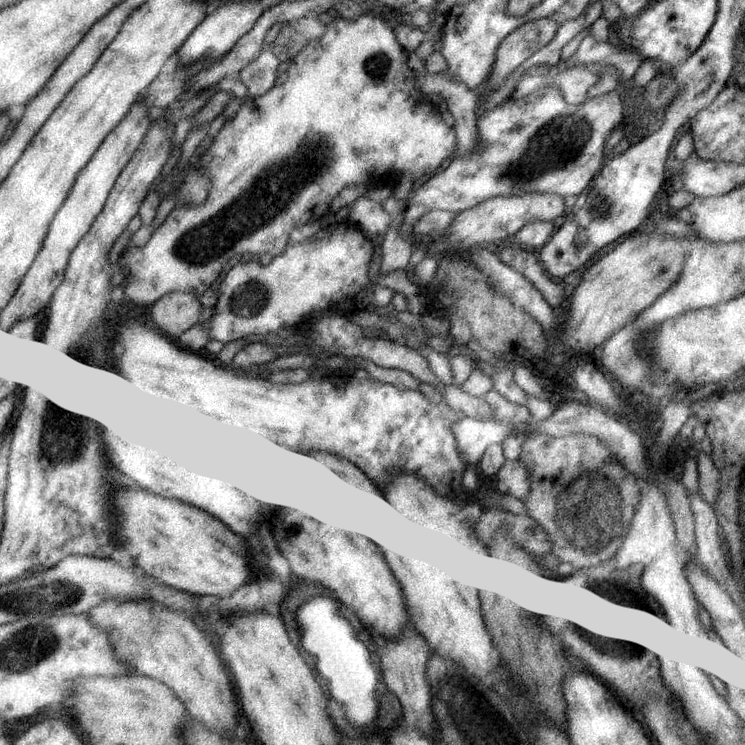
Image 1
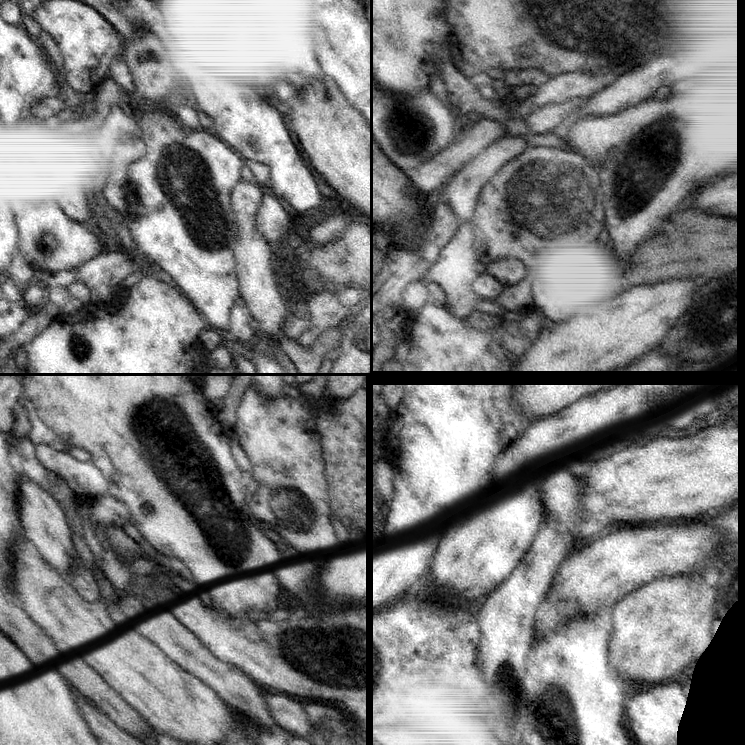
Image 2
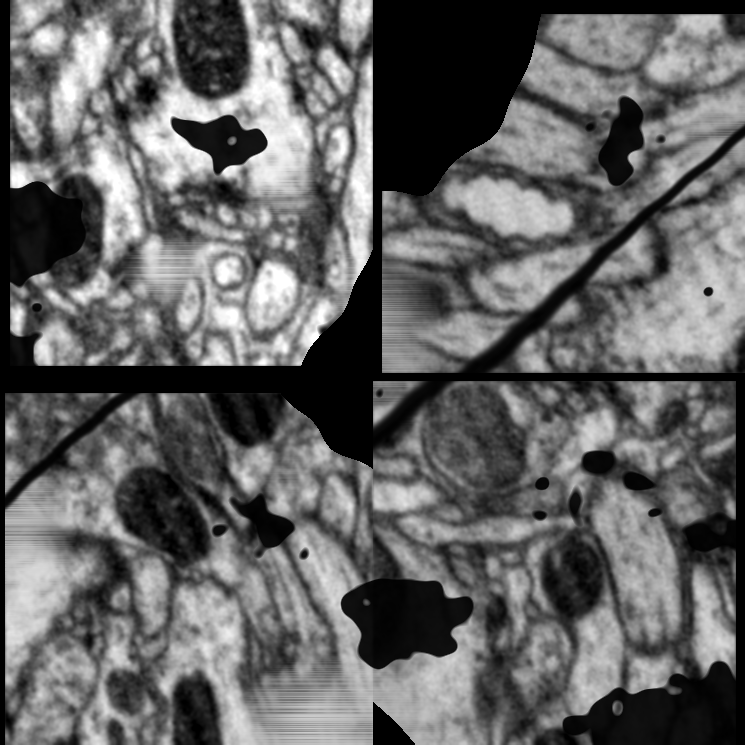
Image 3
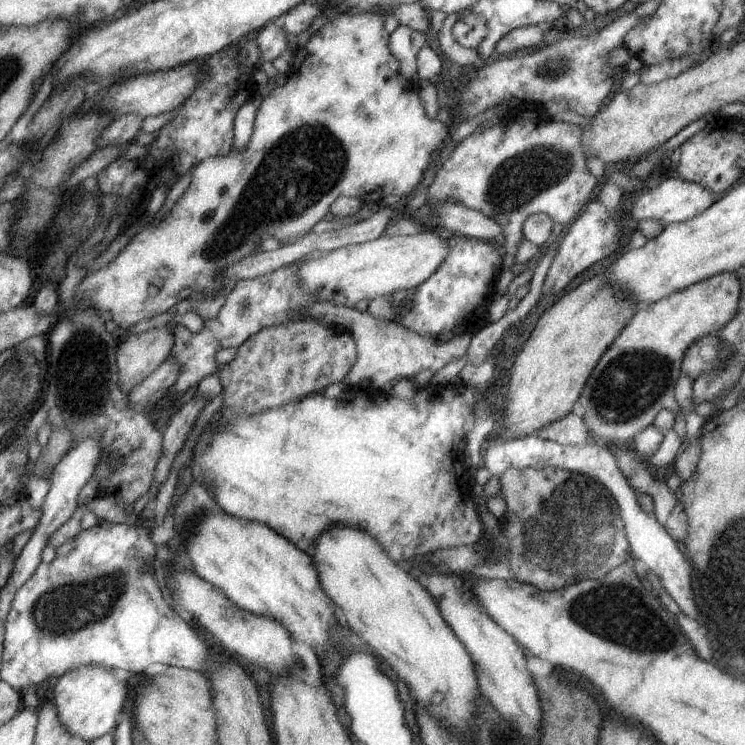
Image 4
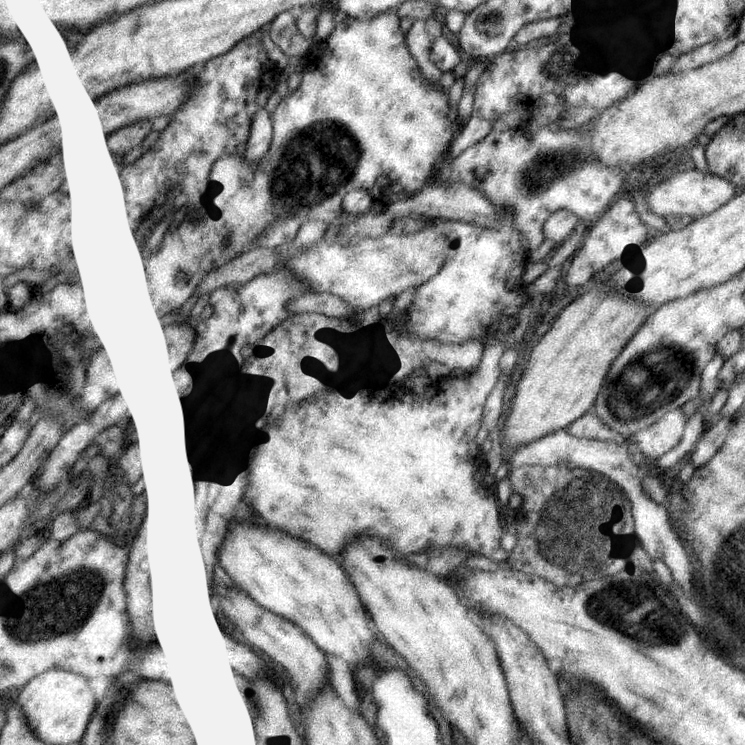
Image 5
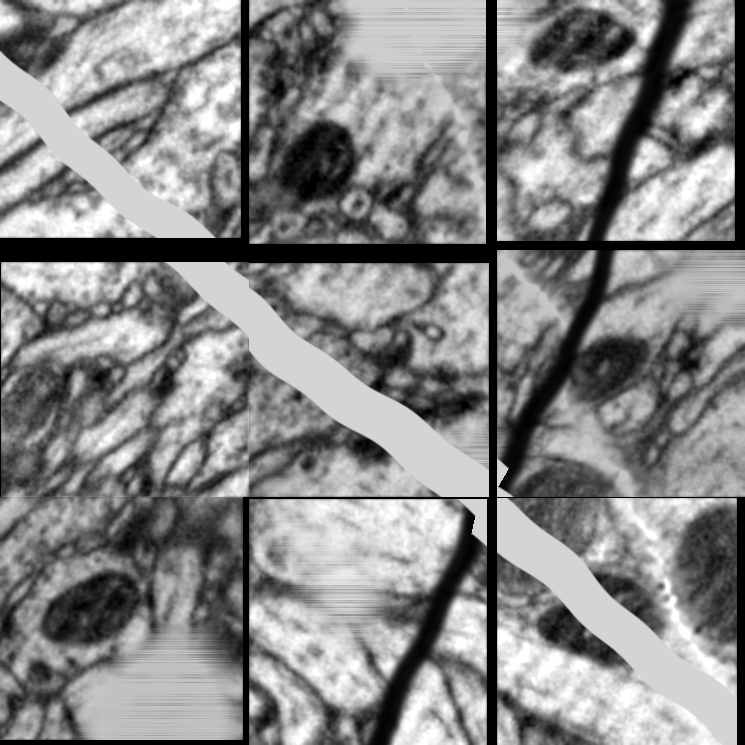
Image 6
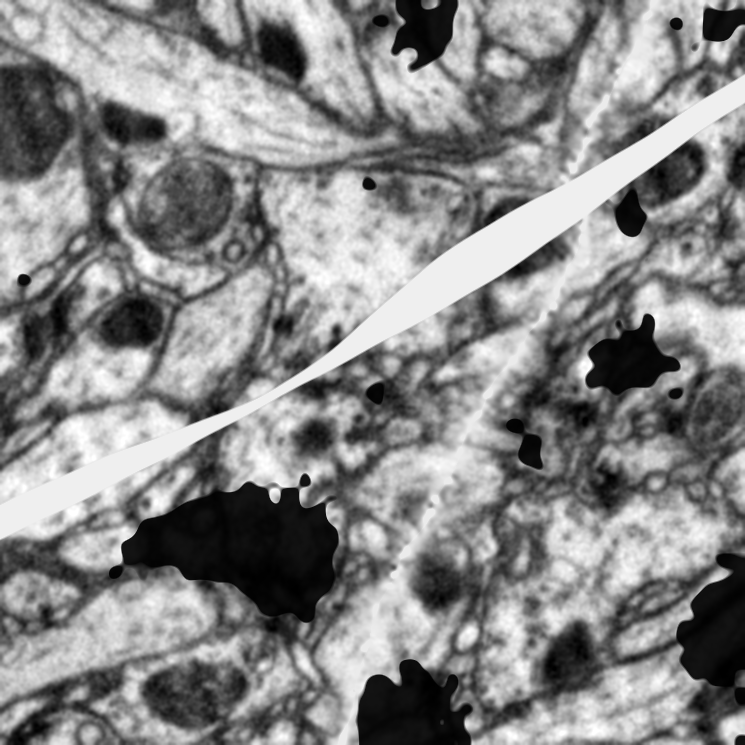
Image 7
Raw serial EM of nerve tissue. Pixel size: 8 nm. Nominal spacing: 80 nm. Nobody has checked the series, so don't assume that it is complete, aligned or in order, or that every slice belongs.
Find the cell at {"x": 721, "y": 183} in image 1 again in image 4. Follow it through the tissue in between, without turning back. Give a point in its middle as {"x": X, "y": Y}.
{"x": 674, "y": 201}

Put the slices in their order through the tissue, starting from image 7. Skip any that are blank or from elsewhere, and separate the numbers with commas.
7, 6, 5, 4, 3, 2, 1

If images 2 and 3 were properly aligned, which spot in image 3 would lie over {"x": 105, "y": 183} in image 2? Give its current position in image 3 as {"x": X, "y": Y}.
{"x": 148, "y": 292}

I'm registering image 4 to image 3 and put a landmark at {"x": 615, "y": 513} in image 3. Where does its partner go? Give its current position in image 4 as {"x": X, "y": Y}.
{"x": 552, "y": 385}

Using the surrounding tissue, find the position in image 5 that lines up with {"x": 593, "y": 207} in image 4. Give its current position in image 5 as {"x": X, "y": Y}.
{"x": 620, "y": 199}

